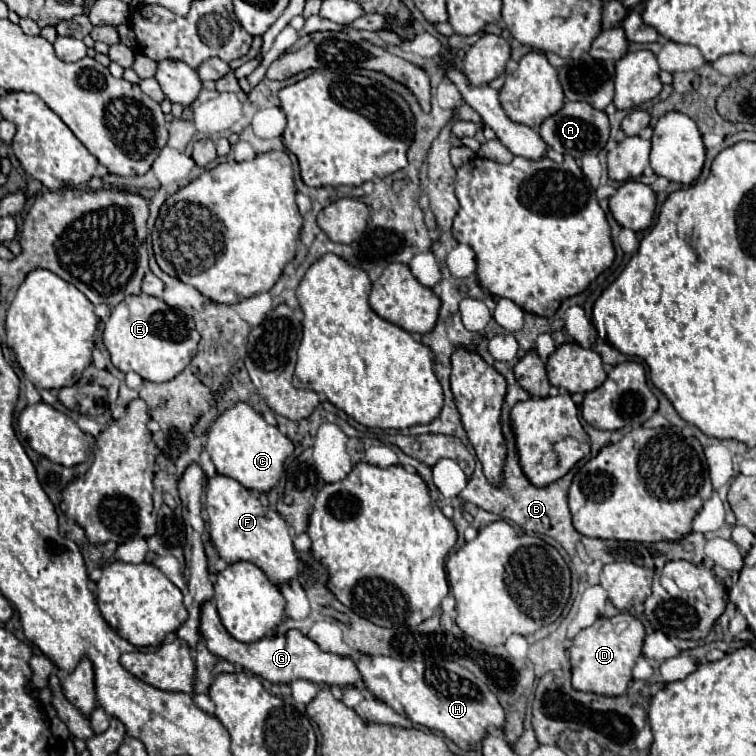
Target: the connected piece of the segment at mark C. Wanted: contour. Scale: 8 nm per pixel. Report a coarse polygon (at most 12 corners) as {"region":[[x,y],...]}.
{"region":[[245,402],[209,428],[217,474],[277,486],[293,442]]}

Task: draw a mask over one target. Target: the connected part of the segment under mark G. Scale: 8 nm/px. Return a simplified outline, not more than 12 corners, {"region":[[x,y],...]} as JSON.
{"region":[[213,602],[209,652],[273,684],[311,680],[363,690],[357,666],[299,630],[237,642]]}

